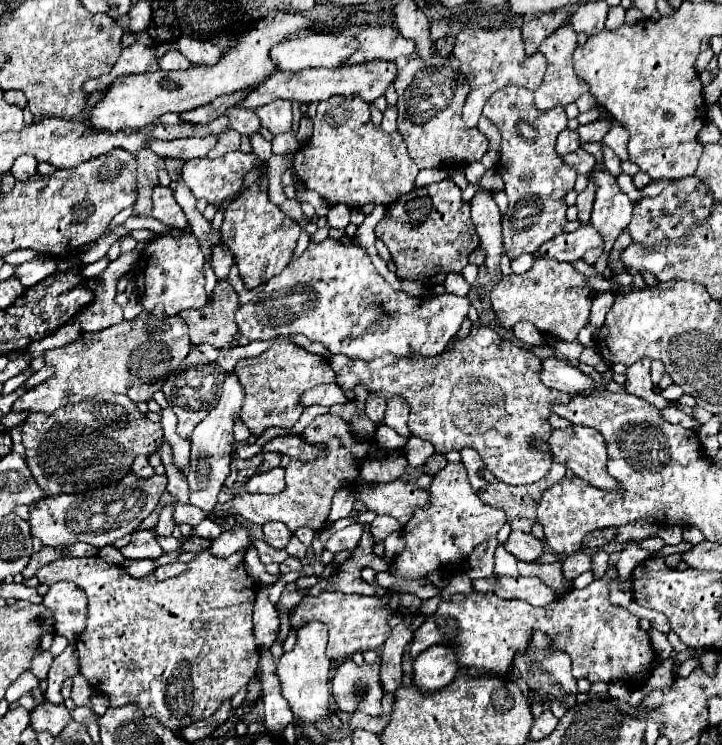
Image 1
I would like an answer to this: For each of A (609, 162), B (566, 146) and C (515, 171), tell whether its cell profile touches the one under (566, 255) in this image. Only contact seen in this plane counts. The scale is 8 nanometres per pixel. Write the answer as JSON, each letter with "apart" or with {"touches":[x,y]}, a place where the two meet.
{"A":"apart","B":"apart","C":{"touches":[547,241]}}

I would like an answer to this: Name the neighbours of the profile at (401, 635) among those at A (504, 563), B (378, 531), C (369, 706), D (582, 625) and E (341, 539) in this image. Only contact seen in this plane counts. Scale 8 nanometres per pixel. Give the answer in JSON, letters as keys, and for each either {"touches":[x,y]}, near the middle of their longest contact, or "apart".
{"A":"apart","B":"apart","C":{"touches":[380,675]},"D":{"touches":[410,642]},"E":"apart"}

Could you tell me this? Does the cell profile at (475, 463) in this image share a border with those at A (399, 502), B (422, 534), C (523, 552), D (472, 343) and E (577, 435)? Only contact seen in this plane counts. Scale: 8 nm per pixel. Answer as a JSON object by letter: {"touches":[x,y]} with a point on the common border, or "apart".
{"A":"apart","B":{"touches":[479,495]},"C":{"touches":[521,531]},"D":{"touches":[496,475]},"E":{"touches":[560,462]}}

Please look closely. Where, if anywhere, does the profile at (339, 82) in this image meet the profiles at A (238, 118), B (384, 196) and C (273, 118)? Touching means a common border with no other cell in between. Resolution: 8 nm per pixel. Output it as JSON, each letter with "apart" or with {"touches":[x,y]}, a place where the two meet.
{"A":{"touches":[247,107]},"B":{"touches":[346,97]},"C":{"touches":[273,100]}}

